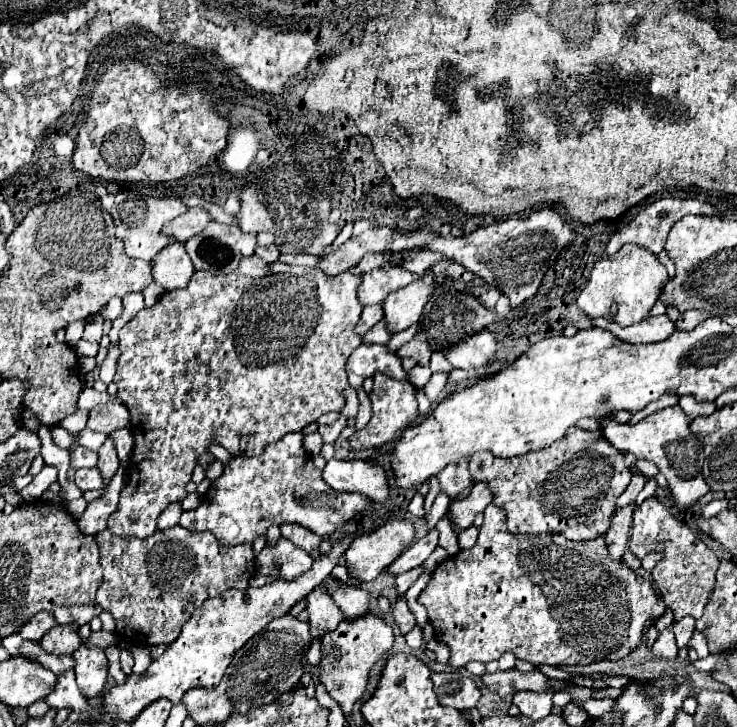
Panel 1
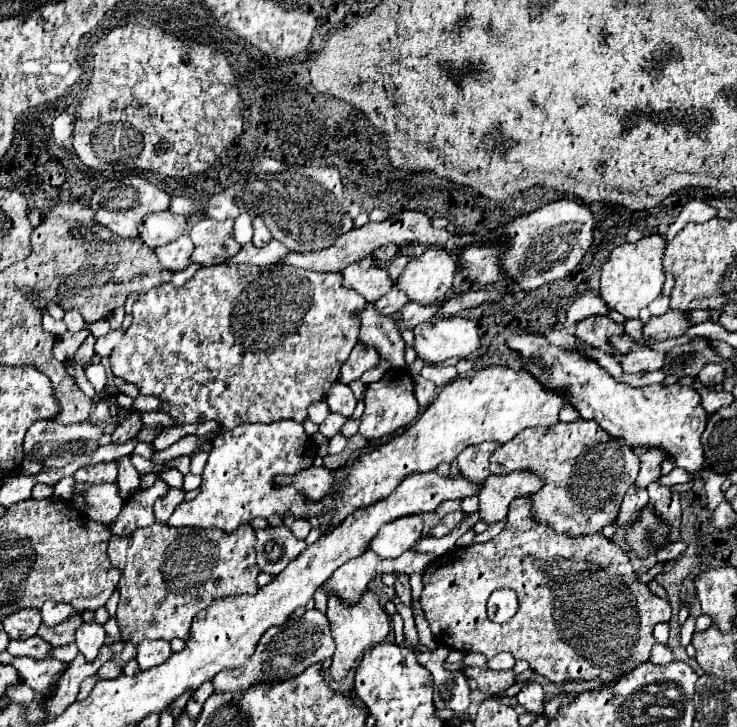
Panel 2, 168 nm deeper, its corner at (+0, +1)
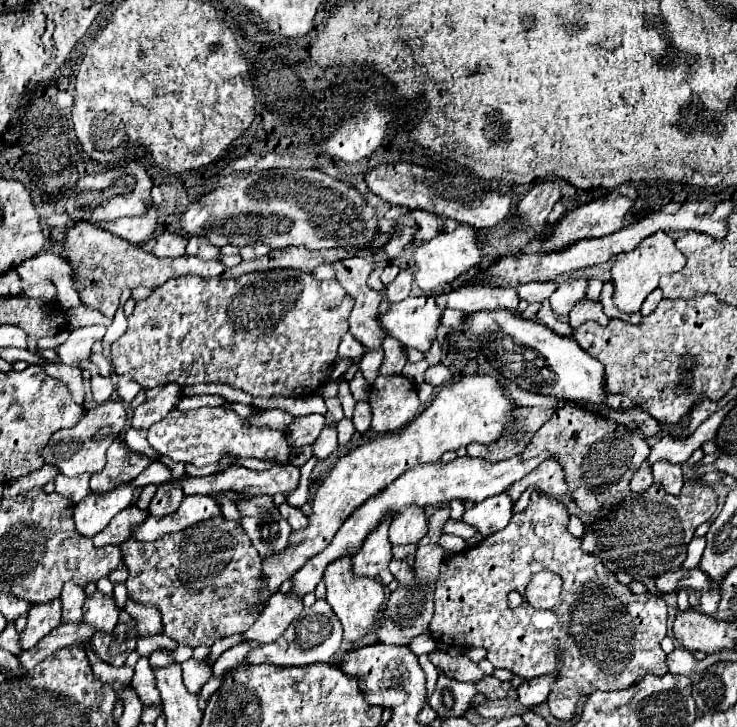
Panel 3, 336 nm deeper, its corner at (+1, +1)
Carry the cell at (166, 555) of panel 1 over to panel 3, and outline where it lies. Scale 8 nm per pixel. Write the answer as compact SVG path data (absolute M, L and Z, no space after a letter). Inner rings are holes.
M213 517L153 543L129 539L121 545L121 551L123 561L129 567L129 579L125 581L129 597L137 603L157 605L163 613L163 635L169 635L179 645L213 645L217 639L245 633L255 623L255 615L249 607L257 601L257 587L263 583L261 557L237 521Z

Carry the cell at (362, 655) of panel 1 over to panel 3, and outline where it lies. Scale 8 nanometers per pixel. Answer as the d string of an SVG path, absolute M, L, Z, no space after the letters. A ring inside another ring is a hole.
M343 555L337 561L329 563L329 567L325 569L325 585L327 585L327 601L333 607L335 615L339 617L343 629L345 629L345 639L355 641L361 635L369 633L375 629L375 613L379 611L385 593L383 593L383 585L377 579L365 577L365 575L355 575L353 573L353 563L351 563L353 555Z

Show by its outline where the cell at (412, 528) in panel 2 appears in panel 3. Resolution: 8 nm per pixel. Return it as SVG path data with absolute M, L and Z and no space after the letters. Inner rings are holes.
M409 505L407 509L401 509L395 515L393 525L389 527L389 541L391 545L409 545L421 541L425 533L427 533L425 509L417 505Z

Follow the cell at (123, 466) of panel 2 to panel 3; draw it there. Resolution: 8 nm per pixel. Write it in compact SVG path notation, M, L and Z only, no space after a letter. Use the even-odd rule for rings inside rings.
M129 483L109 493L91 493L85 499L81 499L73 506L73 520L77 531L81 531L87 537L93 537L99 531L103 531L109 525L109 521L131 503L133 491L135 487Z

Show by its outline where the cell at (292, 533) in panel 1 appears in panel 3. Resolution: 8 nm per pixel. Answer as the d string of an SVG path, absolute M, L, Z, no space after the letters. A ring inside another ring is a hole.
M283 503L283 505L279 507L279 511L281 511L283 519L285 519L285 521L291 525L291 529L293 529L293 531L305 529L305 525L307 525L307 517L301 513L301 509L291 507L289 503Z

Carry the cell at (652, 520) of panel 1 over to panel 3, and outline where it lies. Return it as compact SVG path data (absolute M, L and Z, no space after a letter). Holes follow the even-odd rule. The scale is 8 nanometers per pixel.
M661 459L653 465L653 475L655 475L655 481L661 481L665 485L667 493L677 495L677 491L681 491L681 485L683 485L681 465L673 465L673 463Z

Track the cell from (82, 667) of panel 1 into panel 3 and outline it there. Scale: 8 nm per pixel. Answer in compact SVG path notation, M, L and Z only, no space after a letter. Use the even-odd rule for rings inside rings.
M93 593L85 599L83 607L83 623L93 625L95 629L109 629L115 627L121 609L115 603L113 595L103 595L103 593Z

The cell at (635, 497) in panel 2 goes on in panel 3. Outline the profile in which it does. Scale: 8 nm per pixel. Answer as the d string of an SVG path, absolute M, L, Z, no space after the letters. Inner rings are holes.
M647 461L641 463L641 467L635 471L633 479L631 479L631 491L643 491L653 483L653 473L651 473L651 465Z

